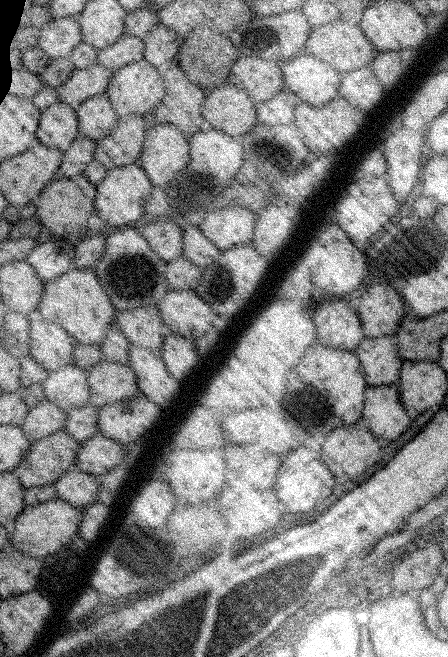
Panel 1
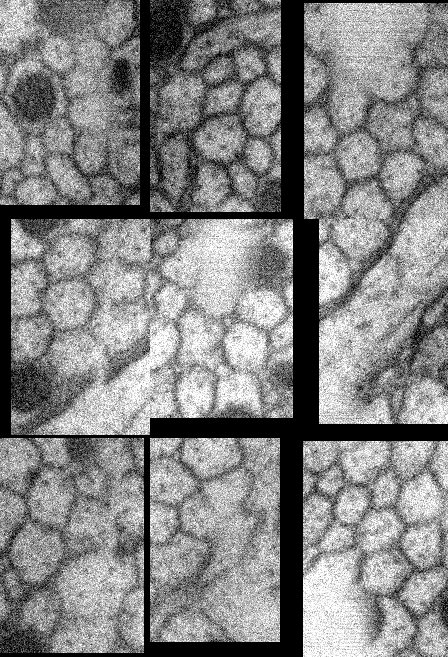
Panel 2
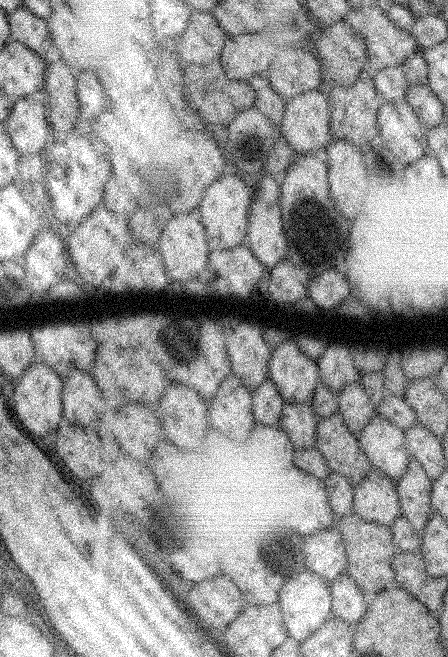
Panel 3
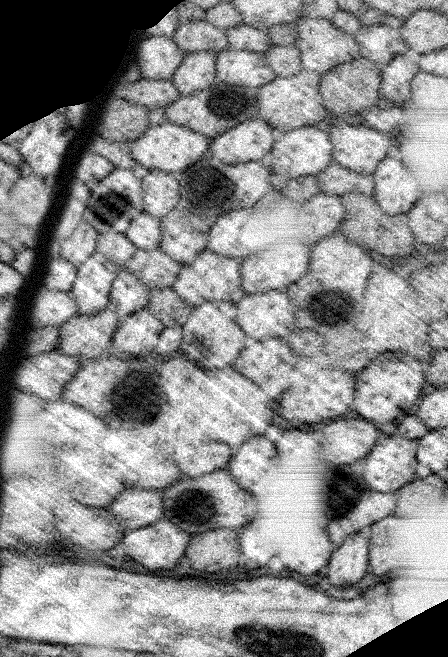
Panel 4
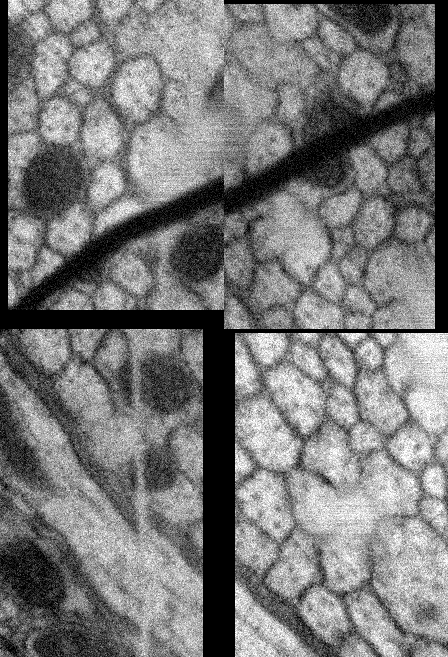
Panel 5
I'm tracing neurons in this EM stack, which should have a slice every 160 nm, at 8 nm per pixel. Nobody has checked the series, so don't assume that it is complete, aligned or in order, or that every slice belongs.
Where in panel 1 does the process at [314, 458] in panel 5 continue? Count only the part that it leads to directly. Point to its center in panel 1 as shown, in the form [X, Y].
[13, 573]

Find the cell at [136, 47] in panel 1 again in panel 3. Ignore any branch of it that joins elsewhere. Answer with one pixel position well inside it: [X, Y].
[429, 107]

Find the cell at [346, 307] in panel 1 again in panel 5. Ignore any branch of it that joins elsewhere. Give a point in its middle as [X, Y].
[105, 180]

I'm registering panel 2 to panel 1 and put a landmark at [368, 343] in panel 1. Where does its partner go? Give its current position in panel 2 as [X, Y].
[339, 149]

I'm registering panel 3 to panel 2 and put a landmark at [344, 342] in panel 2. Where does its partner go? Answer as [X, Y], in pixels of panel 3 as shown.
[24, 478]

